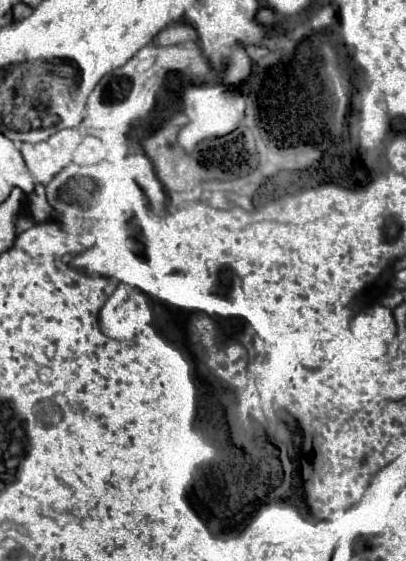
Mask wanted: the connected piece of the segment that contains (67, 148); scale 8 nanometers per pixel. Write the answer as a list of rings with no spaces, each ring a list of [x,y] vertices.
[[[62,129],[40,143],[22,143],[24,161],[32,173],[32,177],[48,185],[52,177],[62,171],[70,161],[76,145],[82,141],[78,129]]]

